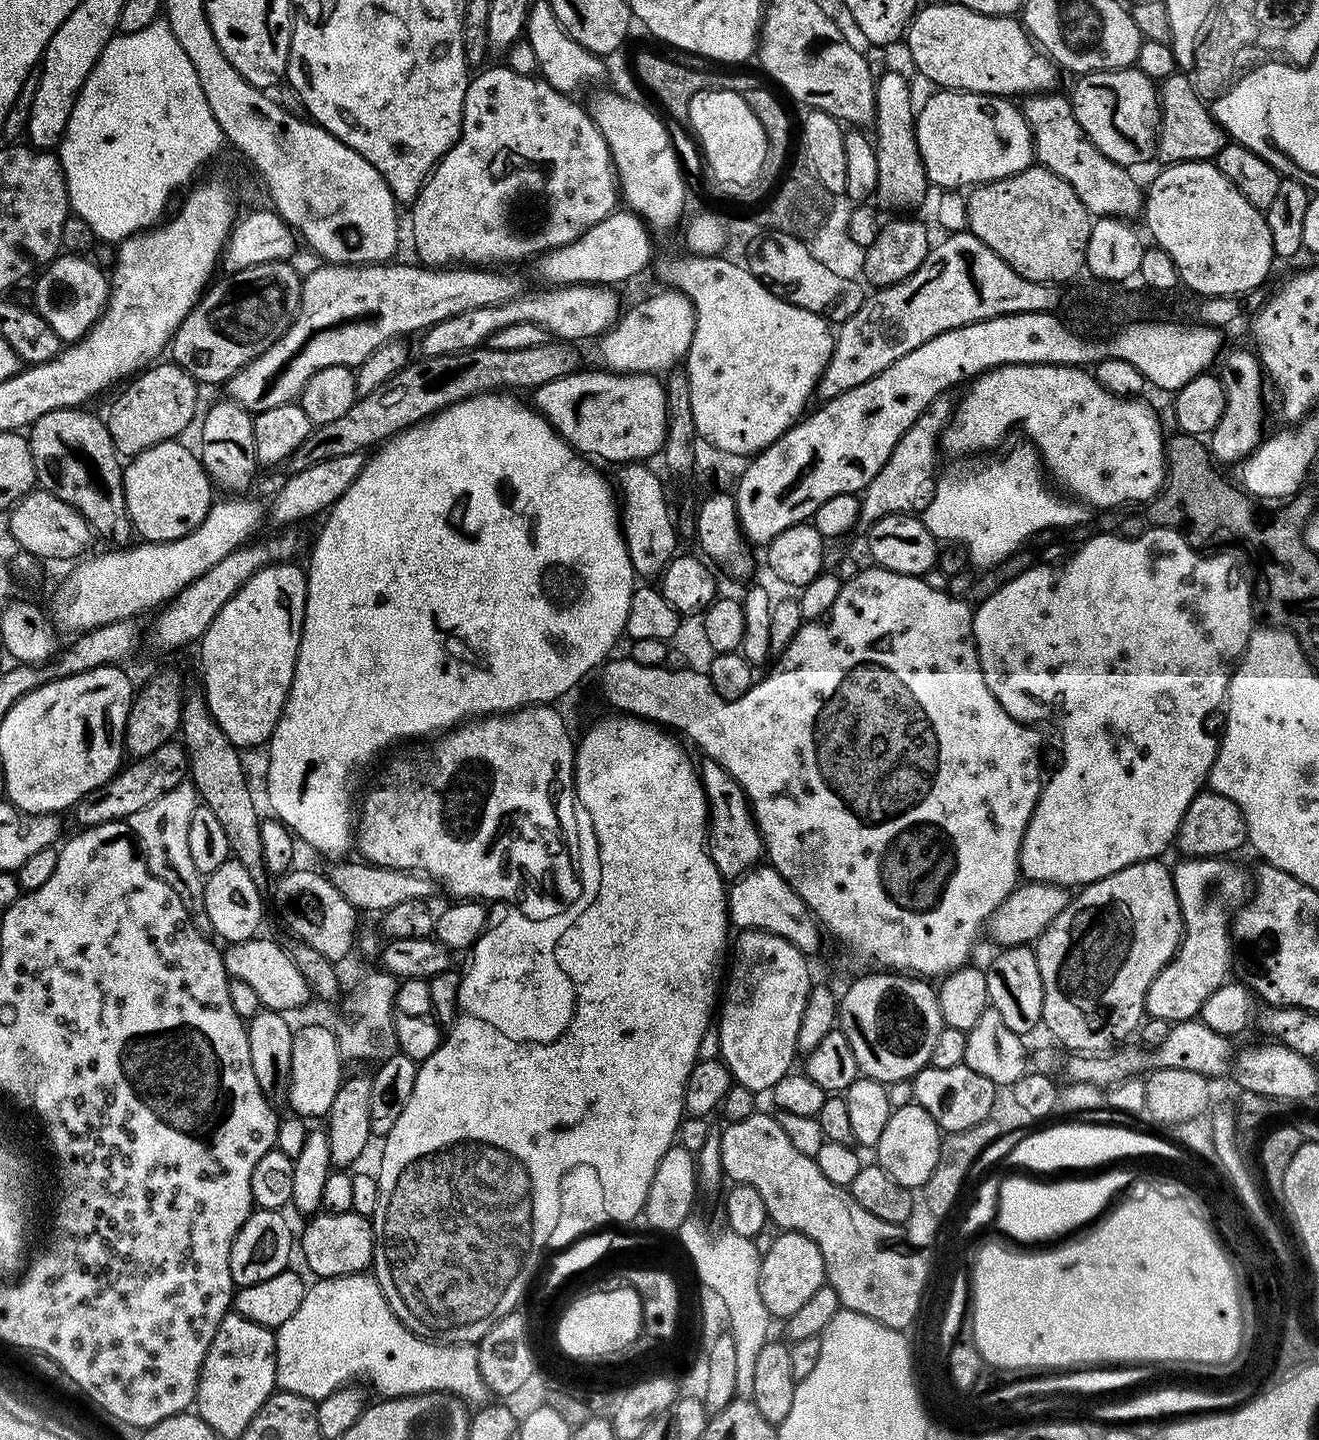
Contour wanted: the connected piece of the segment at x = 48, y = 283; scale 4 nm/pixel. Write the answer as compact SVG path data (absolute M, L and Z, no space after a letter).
M61 254L47 265L35 280L34 309L50 324L62 342L82 339L94 327L104 313L104 305L108 303L110 280L105 269L103 272L94 261L87 260L84 256Z

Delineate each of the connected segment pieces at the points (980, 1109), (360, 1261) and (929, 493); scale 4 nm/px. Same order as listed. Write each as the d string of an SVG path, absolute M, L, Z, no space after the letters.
M965 1064L949 1068L923 1068L912 1077L912 1099L930 1114L936 1125L945 1133L966 1130L978 1126L991 1114L994 1106L994 1094L997 1084L990 1078L982 1078L982 1074L974 1074Z
M321 1211L320 1216L316 1216L304 1228L304 1237L299 1237L298 1248L304 1251L304 1256L308 1259L308 1264L312 1267L313 1277L323 1278L325 1276L355 1276L364 1274L372 1268L372 1221L367 1216L359 1216L356 1212L343 1212L334 1214L333 1212Z
M940 393L932 400L930 406L902 434L890 458L882 466L882 470L864 489L861 503L861 521L868 520L873 524L886 516L922 514L930 506L936 493L936 452L939 453L939 439L944 433L950 417L954 400L949 393Z

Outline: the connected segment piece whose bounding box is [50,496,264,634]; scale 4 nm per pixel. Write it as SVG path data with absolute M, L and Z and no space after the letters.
M230 496L224 498L228 500L215 501L203 522L190 534L177 540L161 544L133 543L108 550L112 552L104 552L101 556L84 558L89 560L81 559L52 596L50 616L55 627L60 630L65 628L71 634L83 634L110 622L143 617L143 612L151 608L159 609L186 585L253 537L252 532L260 522L263 523L264 508L248 498Z

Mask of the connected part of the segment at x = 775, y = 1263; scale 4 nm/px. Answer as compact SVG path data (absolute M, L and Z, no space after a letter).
M781 1231L780 1237L762 1252L760 1262L760 1293L766 1310L773 1318L787 1318L809 1300L826 1283L824 1259L810 1238L797 1232Z

